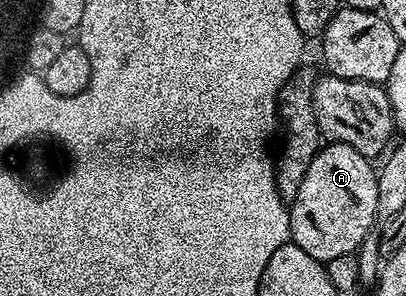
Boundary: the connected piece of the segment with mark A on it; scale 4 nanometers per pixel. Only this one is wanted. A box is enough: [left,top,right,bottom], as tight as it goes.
[289,142,379,263]

